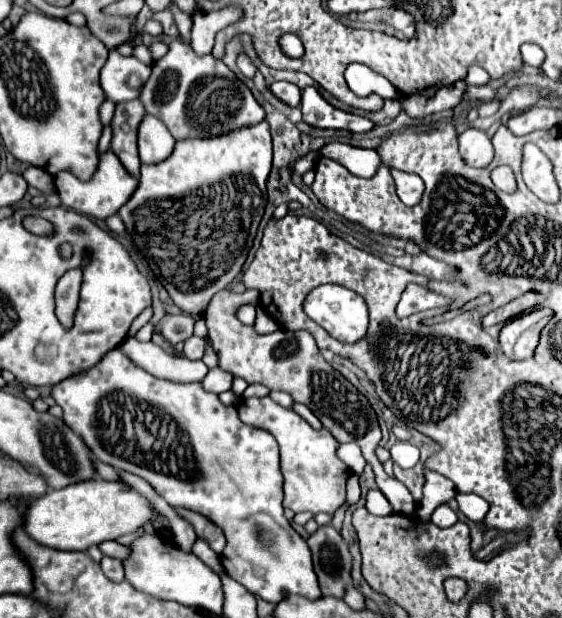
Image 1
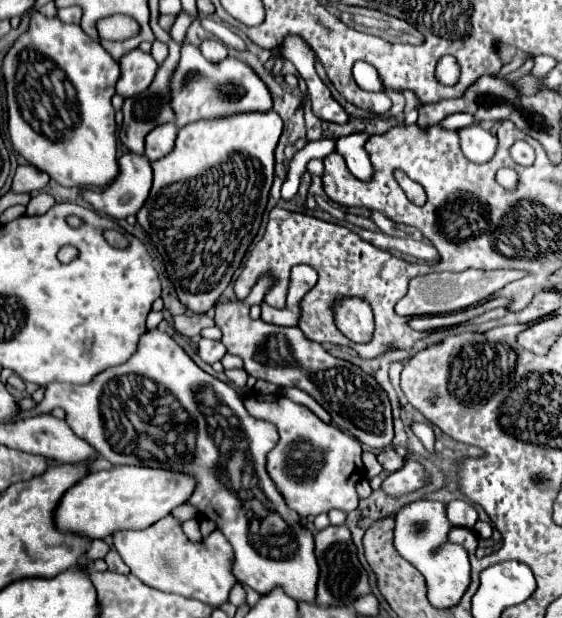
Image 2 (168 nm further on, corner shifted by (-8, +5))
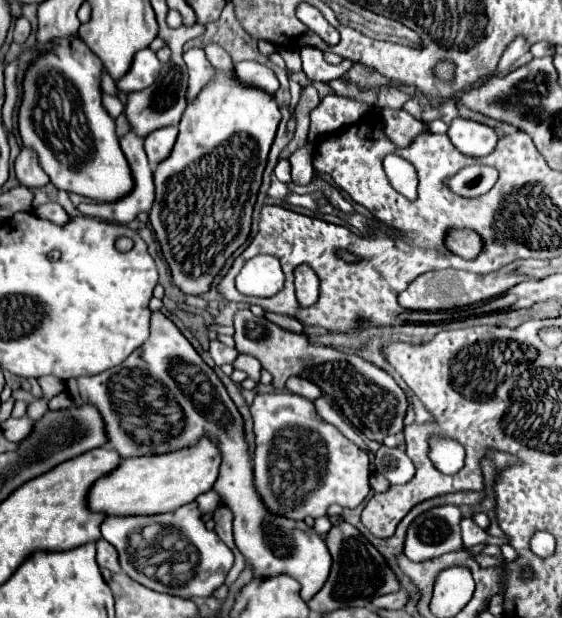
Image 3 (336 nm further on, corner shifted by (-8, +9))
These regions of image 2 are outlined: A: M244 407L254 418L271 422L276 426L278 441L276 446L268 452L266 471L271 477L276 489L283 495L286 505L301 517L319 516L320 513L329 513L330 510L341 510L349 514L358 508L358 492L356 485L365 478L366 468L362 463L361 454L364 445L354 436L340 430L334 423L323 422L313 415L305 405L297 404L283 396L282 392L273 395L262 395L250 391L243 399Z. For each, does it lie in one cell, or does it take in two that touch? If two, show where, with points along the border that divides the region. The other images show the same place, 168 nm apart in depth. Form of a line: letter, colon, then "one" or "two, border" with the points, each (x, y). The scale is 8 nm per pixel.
A: one

